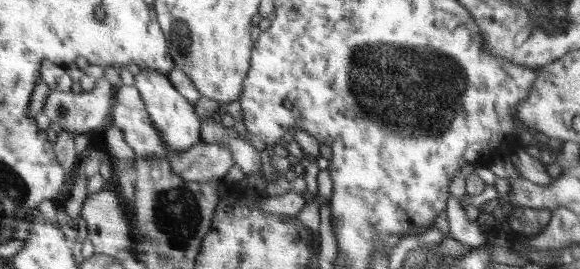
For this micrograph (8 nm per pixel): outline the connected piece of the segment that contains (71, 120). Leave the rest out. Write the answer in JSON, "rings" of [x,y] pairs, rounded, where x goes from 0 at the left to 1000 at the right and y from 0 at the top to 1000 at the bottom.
{"rings":[[[184,286],[167,290],[167,305],[157,338],[141,338],[136,349],[126,342],[91,338],[84,346],[72,413],[84,435],[88,457],[102,457],[105,483],[116,483],[128,498],[145,498],[150,487],[178,483],[184,468],[191,428],[197,349],[200,327]]]}

